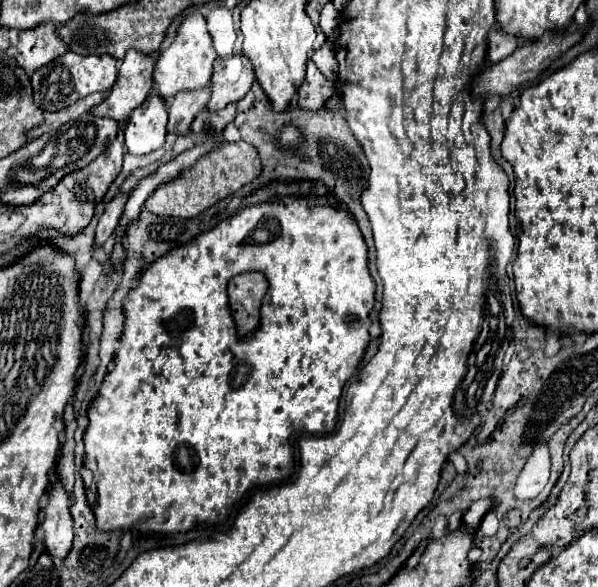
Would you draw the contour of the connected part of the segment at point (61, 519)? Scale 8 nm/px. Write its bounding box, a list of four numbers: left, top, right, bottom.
[44,479,72,557]

